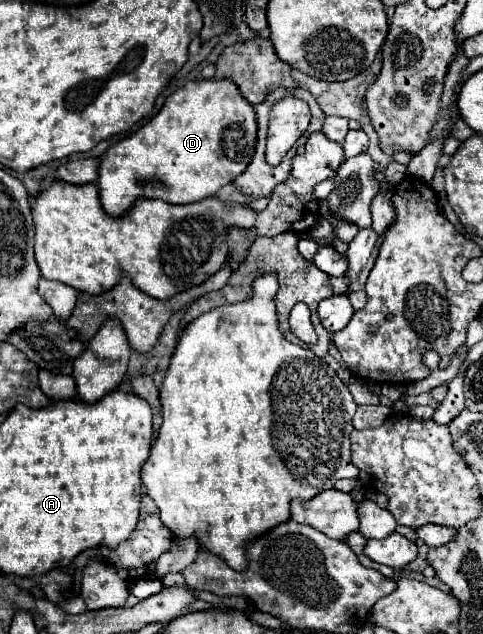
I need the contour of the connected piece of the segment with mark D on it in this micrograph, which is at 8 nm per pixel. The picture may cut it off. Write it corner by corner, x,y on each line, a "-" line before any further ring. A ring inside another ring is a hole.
228,79
190,81
176,89
160,113
130,137
112,145
98,167
98,195
104,211
112,217
124,217
138,199
162,199
184,205
212,197
220,187
232,183
252,161
256,145
256,115
252,105
236,91

